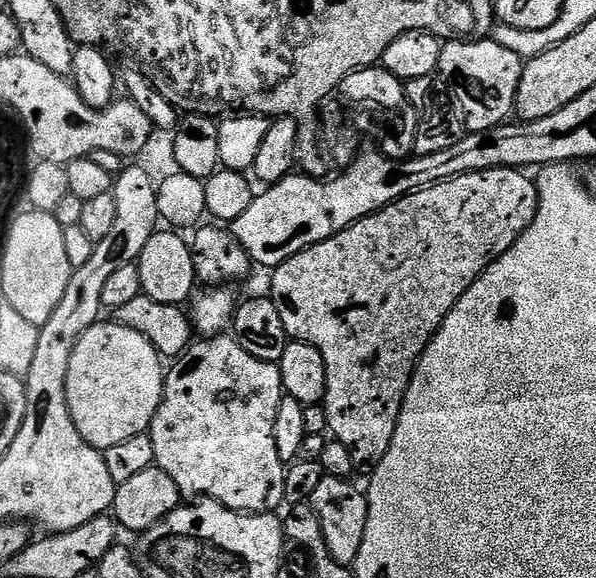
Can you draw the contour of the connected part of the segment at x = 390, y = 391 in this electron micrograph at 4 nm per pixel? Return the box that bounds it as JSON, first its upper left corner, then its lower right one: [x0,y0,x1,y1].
[271,168,537,470]

